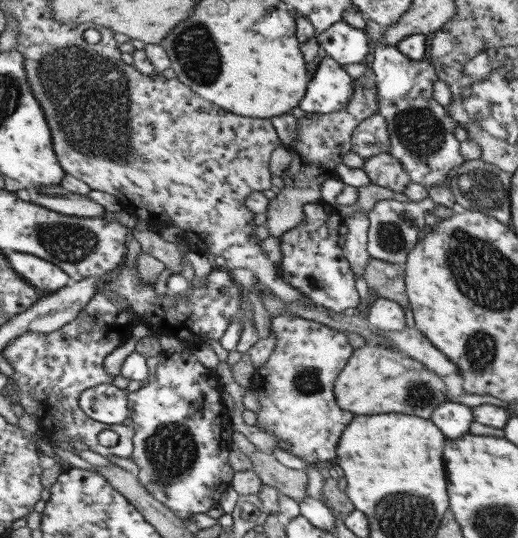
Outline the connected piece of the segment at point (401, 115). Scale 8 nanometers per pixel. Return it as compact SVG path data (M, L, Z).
M367 18L365 29L373 45L373 57L370 60L372 72L377 78L378 113L389 123L391 137L390 153L397 157L411 179L423 183L425 187L447 186L449 173L463 165L466 158L461 154L461 142L455 138L453 130L458 125L448 108L437 102L433 96L433 87L442 80L436 67L427 60L415 61L405 56L398 47L385 45L383 34L385 27Z

